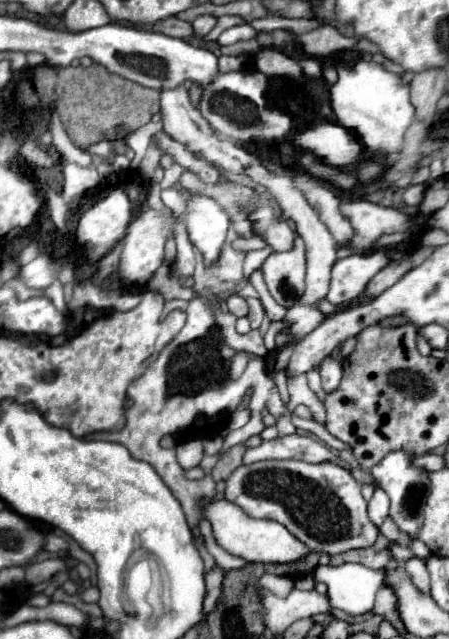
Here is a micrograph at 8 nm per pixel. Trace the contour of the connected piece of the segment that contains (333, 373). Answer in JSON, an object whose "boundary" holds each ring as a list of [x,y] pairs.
{"boundary":[[[331,356],[325,358],[319,366],[319,374],[321,374],[321,382],[323,382],[323,390],[325,394],[329,392],[335,392],[341,384],[341,378],[343,378],[343,368],[339,362],[335,362]]]}

